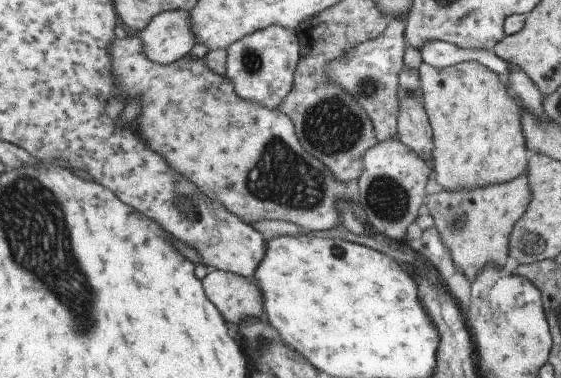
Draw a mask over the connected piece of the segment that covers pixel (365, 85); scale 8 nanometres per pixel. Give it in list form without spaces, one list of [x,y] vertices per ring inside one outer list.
[[[404,17],[390,18],[389,26],[380,37],[364,41],[360,45],[353,46],[345,55],[334,59],[327,66],[327,76],[340,85],[346,92],[353,95],[362,105],[362,108],[369,114],[375,126],[375,133],[379,141],[397,138],[398,123],[400,122],[401,110],[401,72],[405,66],[405,50],[407,40],[405,38],[407,19]]]

